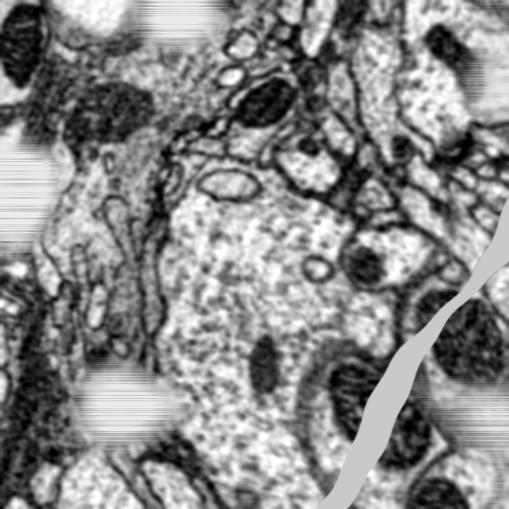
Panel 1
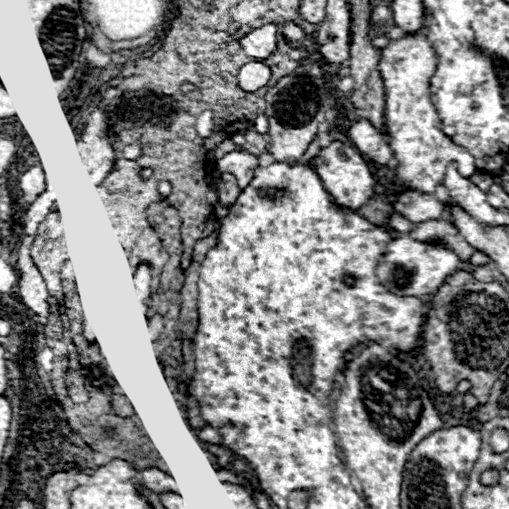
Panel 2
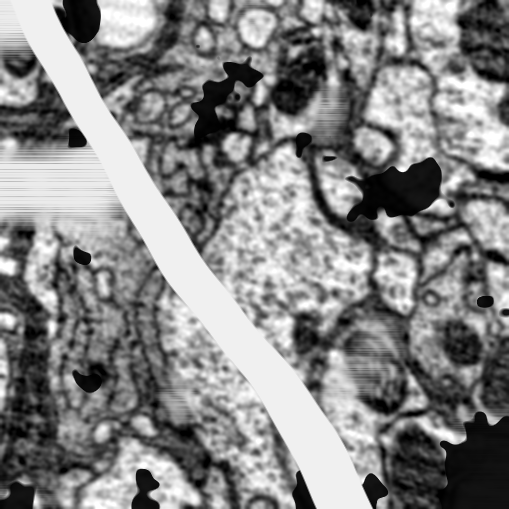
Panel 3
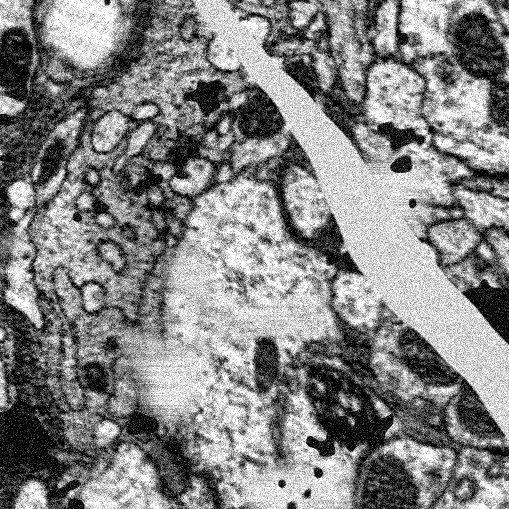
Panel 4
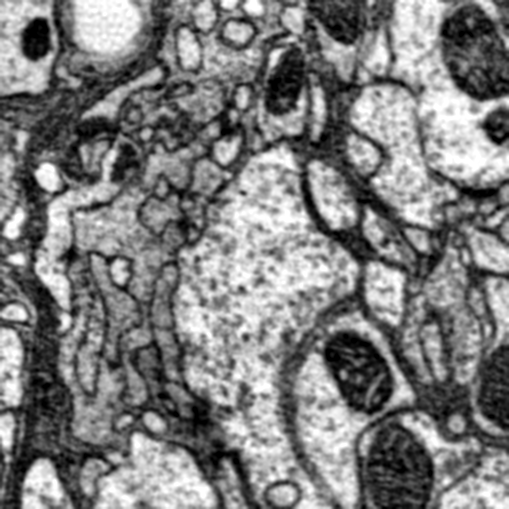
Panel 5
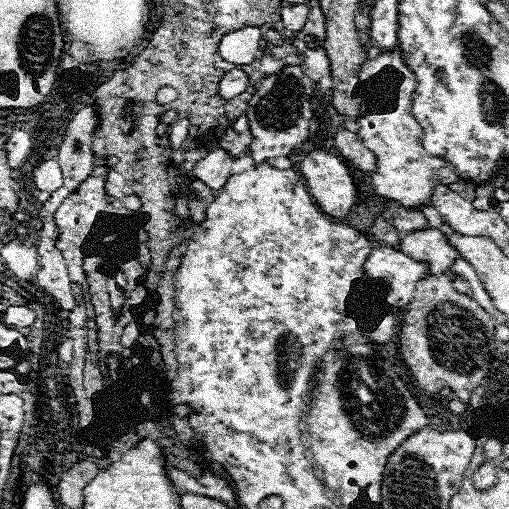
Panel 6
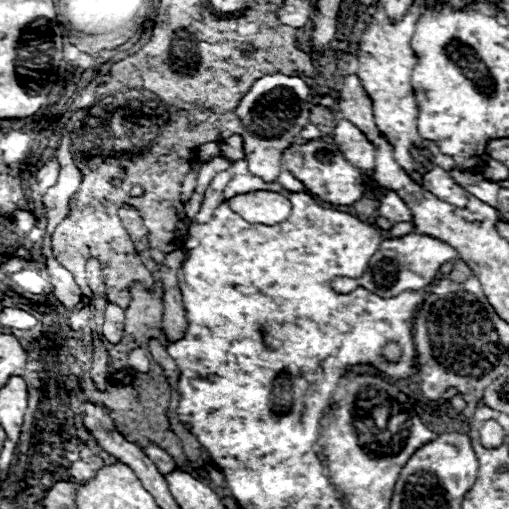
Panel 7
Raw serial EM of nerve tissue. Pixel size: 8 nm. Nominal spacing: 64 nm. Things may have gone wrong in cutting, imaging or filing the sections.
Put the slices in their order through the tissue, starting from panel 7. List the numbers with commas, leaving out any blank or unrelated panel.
7, 1, 2, 6, 4, 3, 5

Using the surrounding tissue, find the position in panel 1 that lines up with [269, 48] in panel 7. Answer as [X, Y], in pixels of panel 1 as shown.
[266, 46]

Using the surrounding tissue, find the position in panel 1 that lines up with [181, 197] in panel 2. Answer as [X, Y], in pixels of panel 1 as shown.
[130, 195]

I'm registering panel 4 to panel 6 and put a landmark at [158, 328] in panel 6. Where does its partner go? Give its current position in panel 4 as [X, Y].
[146, 335]

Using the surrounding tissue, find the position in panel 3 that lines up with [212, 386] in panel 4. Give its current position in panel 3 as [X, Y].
[215, 384]

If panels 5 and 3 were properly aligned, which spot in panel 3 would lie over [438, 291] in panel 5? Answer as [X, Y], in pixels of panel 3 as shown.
[443, 288]

